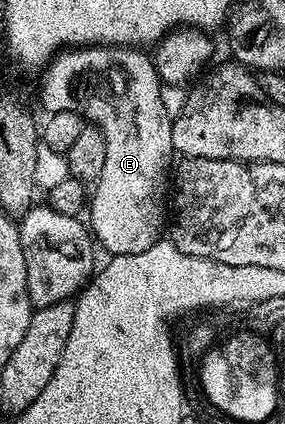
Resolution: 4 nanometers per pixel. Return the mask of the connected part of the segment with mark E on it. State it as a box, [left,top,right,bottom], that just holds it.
[38,45,173,257]

